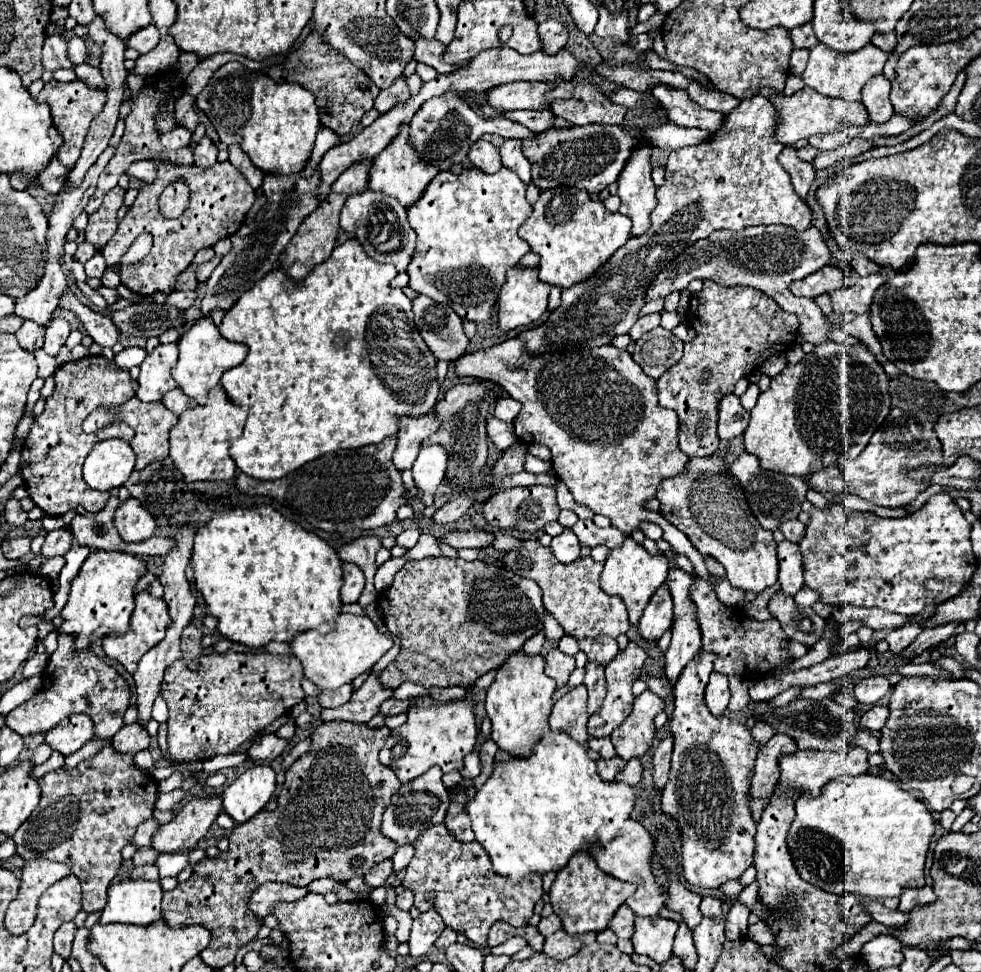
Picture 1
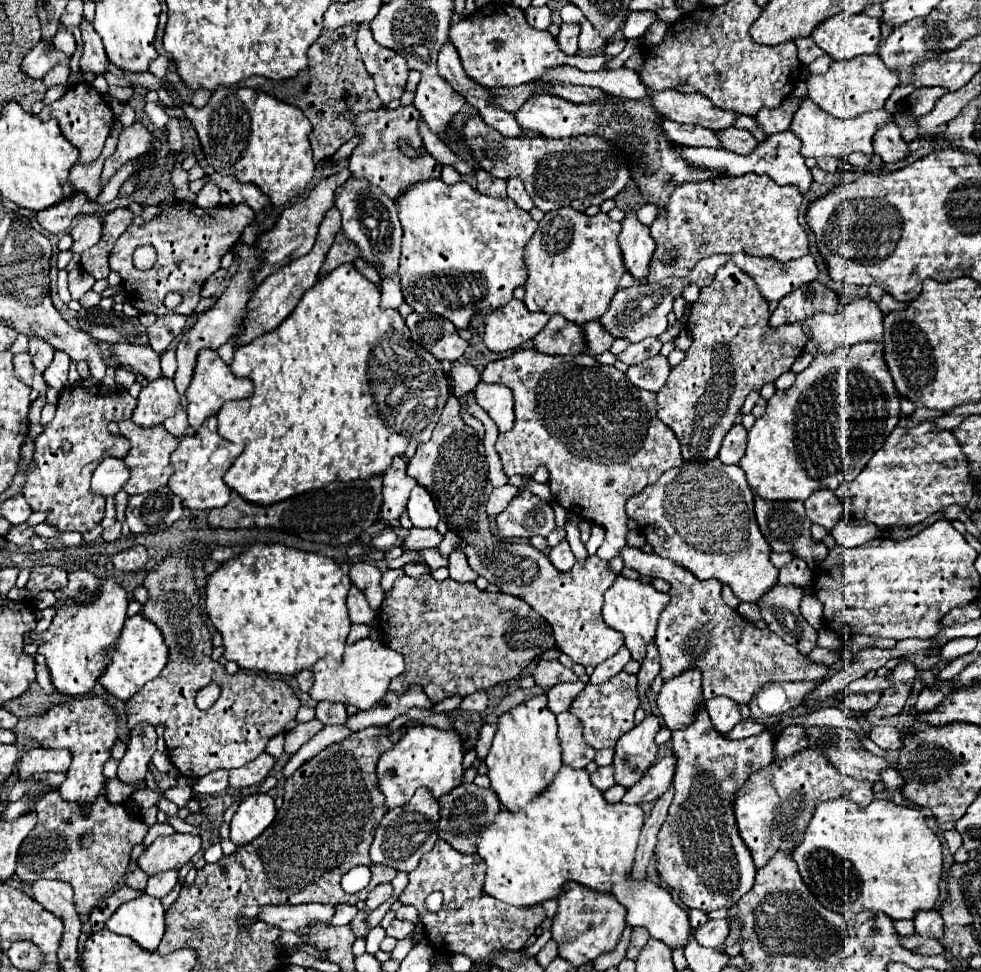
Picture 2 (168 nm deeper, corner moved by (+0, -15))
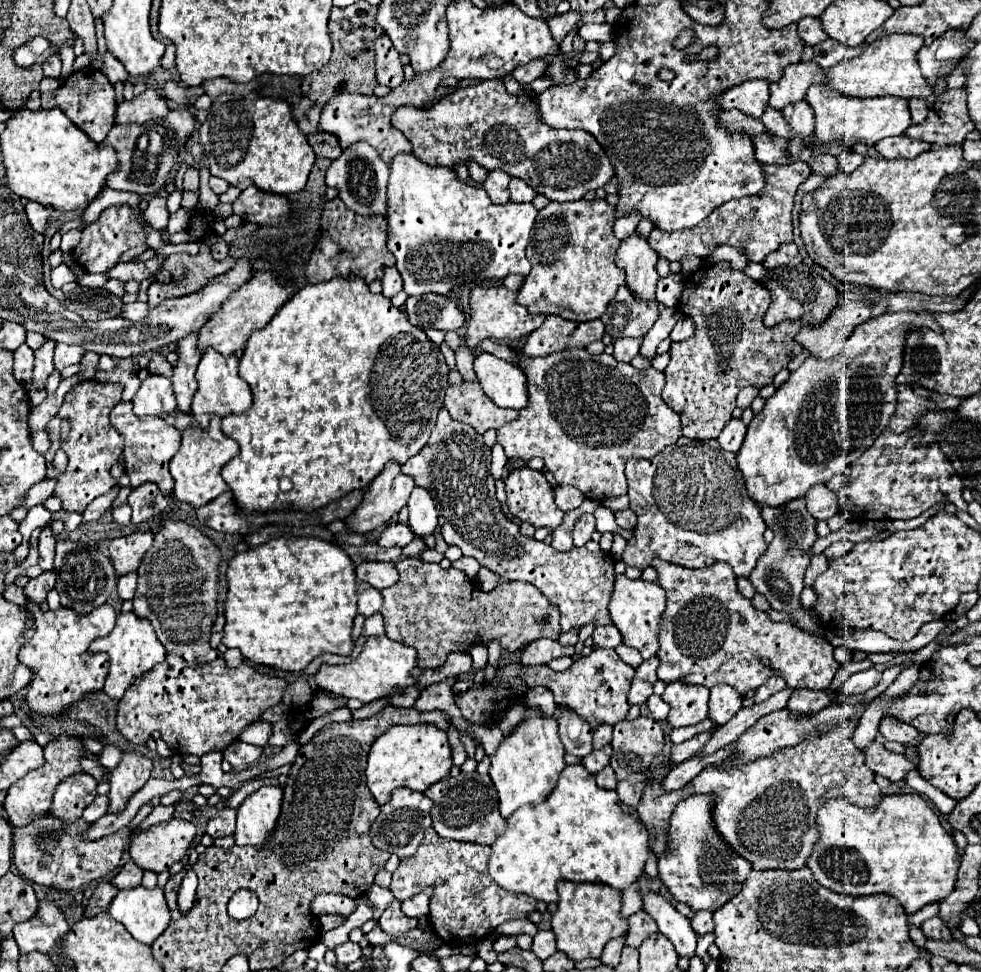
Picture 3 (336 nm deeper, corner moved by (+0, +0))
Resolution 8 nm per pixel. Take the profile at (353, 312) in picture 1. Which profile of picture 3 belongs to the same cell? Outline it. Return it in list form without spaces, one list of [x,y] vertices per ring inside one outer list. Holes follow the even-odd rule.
[[[340,276],[322,284],[306,284],[302,290],[298,290],[262,330],[254,330],[250,334],[244,348],[244,356],[240,358],[240,376],[250,384],[254,404],[244,414],[230,414],[222,418],[222,432],[238,440],[240,444],[240,454],[222,468],[222,478],[230,486],[238,508],[246,514],[290,506],[310,512],[314,508],[322,508],[322,504],[328,504],[330,500],[342,498],[350,490],[366,488],[378,476],[378,472],[384,468],[388,460],[404,464],[410,456],[422,450],[422,446],[430,438],[430,432],[436,424],[436,416],[442,408],[442,392],[446,392],[448,388],[448,364],[440,348],[428,340],[424,330],[412,326],[400,308],[396,308],[382,294],[372,294],[368,290],[368,284],[364,280],[354,280],[354,276],[350,276],[350,280],[342,280]],[[282,478],[288,478],[292,482],[292,490],[288,492],[280,490],[278,484]]]

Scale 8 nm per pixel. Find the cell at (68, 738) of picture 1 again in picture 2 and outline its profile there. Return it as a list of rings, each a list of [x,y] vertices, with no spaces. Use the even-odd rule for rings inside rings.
[[[36,747],[22,753],[18,763],[18,781],[26,781],[26,777],[32,777],[36,773],[68,771],[68,767],[70,767],[70,751]]]

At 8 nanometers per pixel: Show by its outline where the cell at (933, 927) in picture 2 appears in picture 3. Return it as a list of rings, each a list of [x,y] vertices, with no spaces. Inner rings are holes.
[[[934,916],[930,920],[924,920],[920,928],[922,928],[926,938],[940,938],[940,940],[950,940],[952,938],[950,928],[946,928],[946,924],[938,916]]]

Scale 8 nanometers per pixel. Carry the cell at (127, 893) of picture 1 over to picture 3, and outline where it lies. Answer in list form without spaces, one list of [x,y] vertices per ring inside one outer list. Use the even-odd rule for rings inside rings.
[[[160,888],[120,890],[112,900],[108,914],[122,922],[126,930],[142,944],[152,944],[170,924],[170,912]]]

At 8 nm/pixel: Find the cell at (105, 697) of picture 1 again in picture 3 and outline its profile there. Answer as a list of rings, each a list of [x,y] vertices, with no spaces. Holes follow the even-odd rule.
[[[80,772],[80,776],[70,776],[58,784],[50,812],[54,812],[64,822],[74,822],[82,816],[84,808],[96,798],[96,778]]]

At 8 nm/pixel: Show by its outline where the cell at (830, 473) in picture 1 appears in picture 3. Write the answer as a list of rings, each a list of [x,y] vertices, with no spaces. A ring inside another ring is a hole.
[[[816,484],[806,494],[806,506],[816,520],[828,520],[838,512],[838,496],[826,484]]]

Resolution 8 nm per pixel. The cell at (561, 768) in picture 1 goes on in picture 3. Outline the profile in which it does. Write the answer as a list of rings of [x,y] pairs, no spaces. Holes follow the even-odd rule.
[[[568,764],[552,794],[540,804],[518,808],[506,818],[506,832],[490,846],[490,878],[508,892],[556,902],[556,882],[602,882],[624,890],[642,876],[648,860],[648,830],[638,814],[618,800],[616,790],[598,788],[582,764]]]

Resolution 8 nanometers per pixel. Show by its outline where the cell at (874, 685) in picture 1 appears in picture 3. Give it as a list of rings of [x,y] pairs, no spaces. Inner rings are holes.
[[[876,668],[856,672],[840,686],[839,692],[842,694],[864,694],[870,688],[874,688],[876,684],[880,684],[880,680],[882,680],[882,672]]]

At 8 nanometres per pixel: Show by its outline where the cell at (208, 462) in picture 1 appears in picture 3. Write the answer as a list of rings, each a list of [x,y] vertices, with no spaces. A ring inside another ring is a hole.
[[[212,416],[210,428],[186,428],[182,432],[182,446],[178,454],[170,460],[170,474],[174,478],[174,496],[182,502],[190,502],[194,508],[200,508],[226,492],[226,484],[220,476],[222,466],[238,454],[238,442],[220,430],[220,418]]]

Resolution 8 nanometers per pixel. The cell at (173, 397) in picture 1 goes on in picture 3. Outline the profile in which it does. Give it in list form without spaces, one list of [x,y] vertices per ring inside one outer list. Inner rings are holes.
[[[172,412],[172,414],[164,416],[164,420],[166,420],[170,426],[178,428],[178,430],[186,430],[186,428],[190,426],[192,418],[194,418],[192,414],[182,414],[182,412]]]

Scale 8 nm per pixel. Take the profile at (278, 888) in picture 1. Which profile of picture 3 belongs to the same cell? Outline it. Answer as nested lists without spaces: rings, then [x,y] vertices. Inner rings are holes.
[[[320,894],[310,902],[310,912],[314,916],[322,914],[344,914],[348,916],[356,908],[354,900],[342,894]]]

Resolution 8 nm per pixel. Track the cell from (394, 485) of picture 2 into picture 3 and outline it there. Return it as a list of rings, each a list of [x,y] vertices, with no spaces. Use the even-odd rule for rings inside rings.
[[[386,464],[386,468],[374,478],[374,484],[364,492],[362,504],[352,512],[350,518],[346,518],[346,524],[352,532],[370,532],[378,526],[386,524],[394,514],[400,512],[402,506],[406,506],[410,492],[414,488],[414,478],[402,474],[400,464]]]

